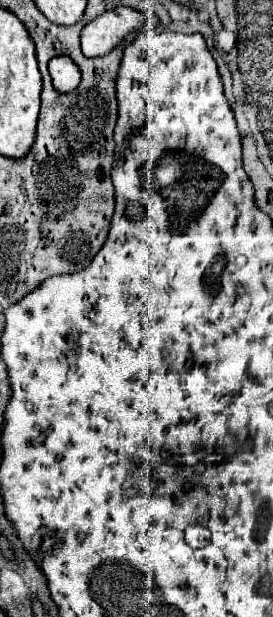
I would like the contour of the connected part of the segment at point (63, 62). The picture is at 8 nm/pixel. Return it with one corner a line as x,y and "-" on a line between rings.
55,56
49,60
49,74
57,92
71,92
81,82
81,72
69,56

